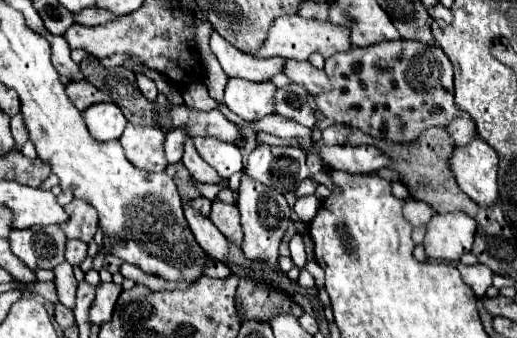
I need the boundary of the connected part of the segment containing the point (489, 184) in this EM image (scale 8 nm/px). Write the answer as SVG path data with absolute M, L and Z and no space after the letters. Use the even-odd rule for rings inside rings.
M481 138L465 148L455 148L451 168L459 188L479 206L491 208L499 200L497 154Z

